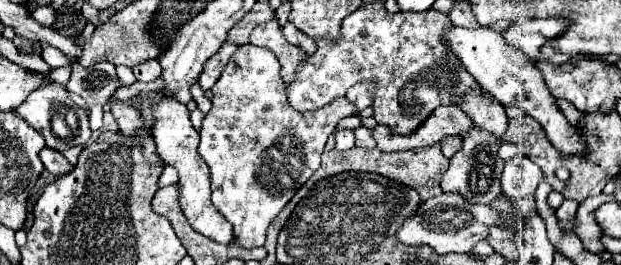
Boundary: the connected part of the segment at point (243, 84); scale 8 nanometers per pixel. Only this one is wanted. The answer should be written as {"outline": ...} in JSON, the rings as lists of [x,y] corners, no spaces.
{"outline":[[[244,44],[230,58],[222,76],[210,90],[212,108],[202,122],[198,152],[210,166],[212,204],[230,220],[234,226],[234,244],[242,248],[264,246],[268,226],[276,220],[296,190],[320,168],[320,154],[328,136],[336,130],[336,124],[354,114],[354,106],[346,98],[334,100],[334,104],[328,104],[322,110],[296,112],[286,100],[284,86],[276,56],[266,48]]]}

